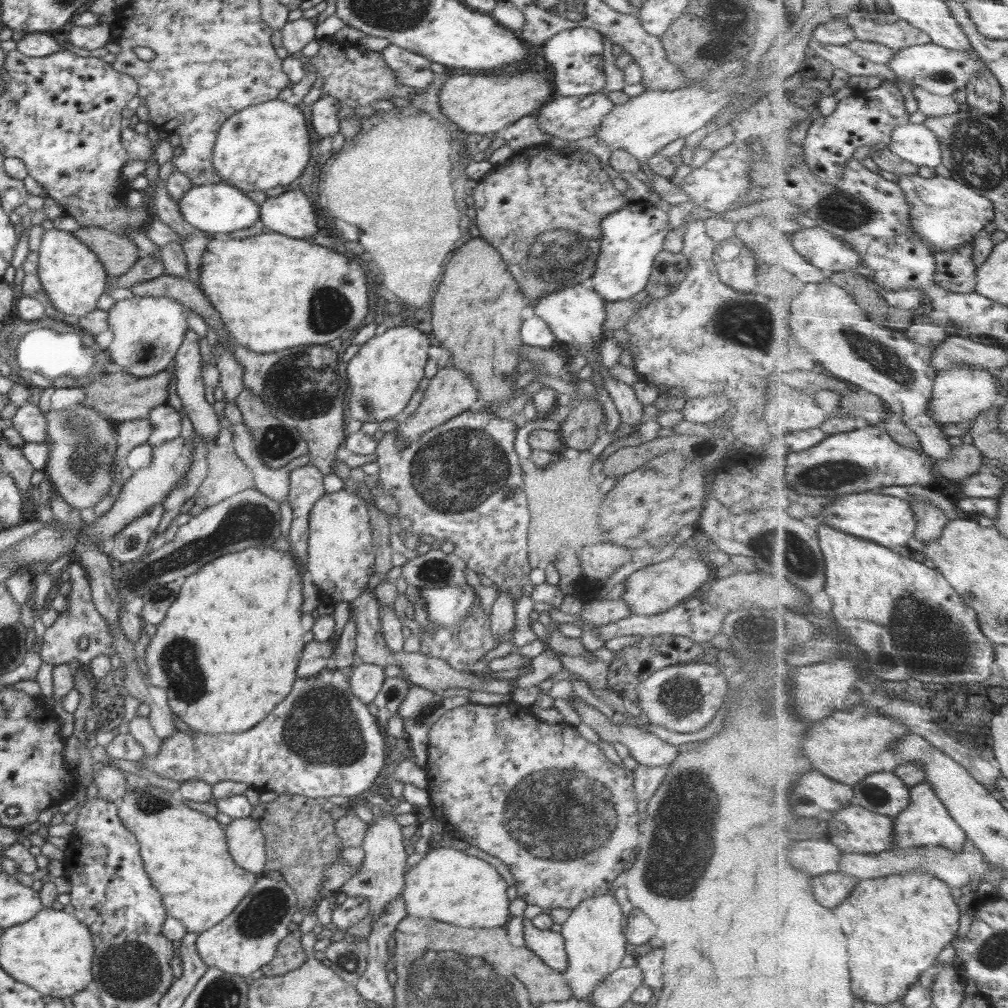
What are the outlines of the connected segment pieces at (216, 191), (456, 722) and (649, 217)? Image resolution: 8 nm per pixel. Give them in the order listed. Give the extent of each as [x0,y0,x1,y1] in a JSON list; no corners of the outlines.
[[177,183,260,234],[425,700,643,909],[588,201,672,301]]

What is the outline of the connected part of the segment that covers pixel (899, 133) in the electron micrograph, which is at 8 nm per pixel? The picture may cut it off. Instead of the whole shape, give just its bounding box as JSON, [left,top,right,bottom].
[891,123,944,167]

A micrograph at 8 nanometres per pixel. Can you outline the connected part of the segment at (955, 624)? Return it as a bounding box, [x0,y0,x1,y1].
[814,519,998,683]

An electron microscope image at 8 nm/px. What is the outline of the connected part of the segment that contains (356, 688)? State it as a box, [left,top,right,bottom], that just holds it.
[349,662,385,704]

